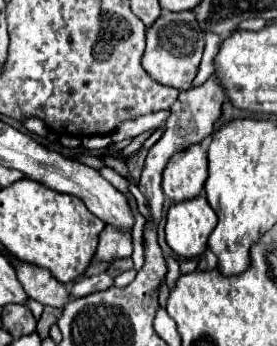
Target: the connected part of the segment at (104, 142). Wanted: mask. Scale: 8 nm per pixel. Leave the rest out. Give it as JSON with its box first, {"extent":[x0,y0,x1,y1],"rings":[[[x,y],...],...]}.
{"extent":[81,135,111,151],"rings":[[[91,135],[91,137],[83,137],[83,143],[81,147],[85,151],[99,151],[103,147],[111,145],[111,137],[109,135]]]}

